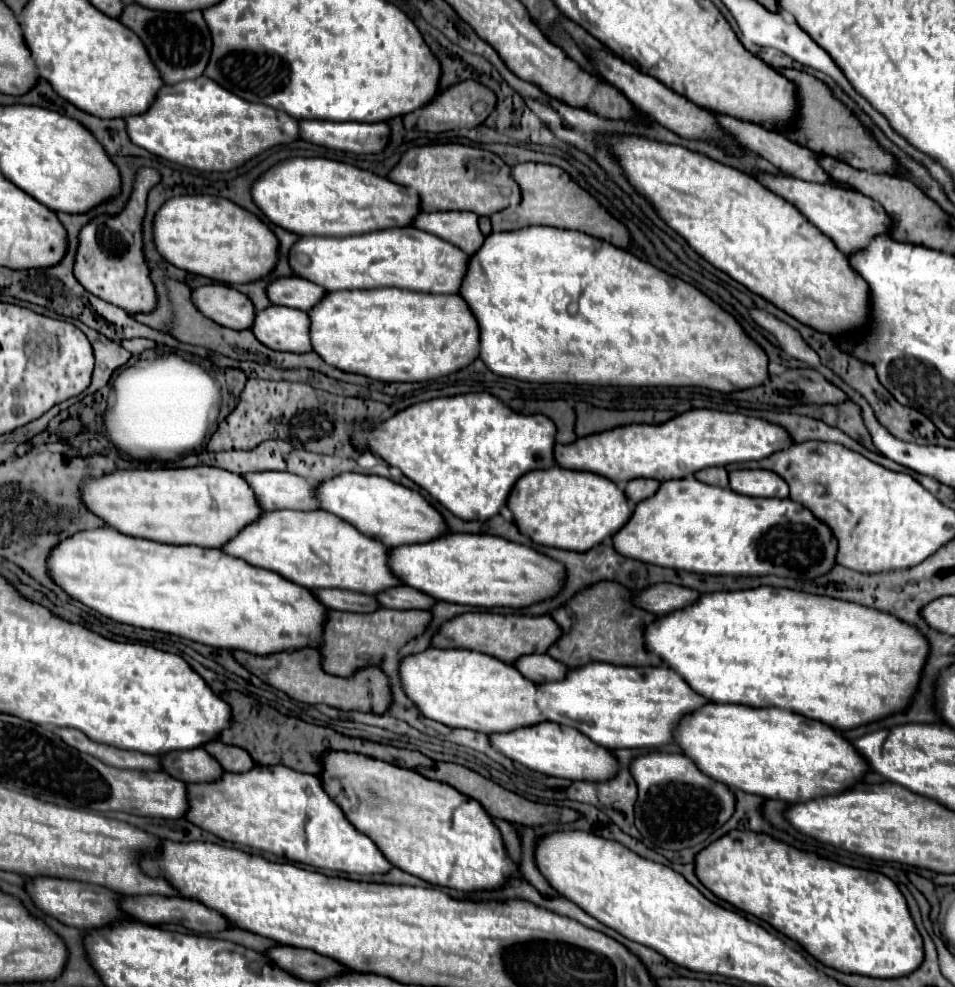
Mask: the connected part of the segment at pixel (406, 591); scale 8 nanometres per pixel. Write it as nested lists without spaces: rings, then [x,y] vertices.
[[[397,586],[385,590],[377,594],[377,600],[381,602],[381,606],[395,610],[431,610],[435,606],[435,600],[431,596],[425,596],[409,586]]]

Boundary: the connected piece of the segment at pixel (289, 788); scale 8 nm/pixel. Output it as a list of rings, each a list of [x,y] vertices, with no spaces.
[[[255,764],[249,772],[223,772],[215,782],[197,782],[187,784],[187,804],[189,812],[185,820],[215,834],[221,840],[235,842],[241,846],[249,846],[253,850],[271,852],[275,856],[283,856],[291,862],[303,862],[315,868],[329,868],[347,874],[375,874],[387,872],[393,866],[381,856],[379,848],[361,832],[357,832],[341,808],[325,794],[321,780],[317,776],[301,774],[297,770],[285,766],[259,766]]]

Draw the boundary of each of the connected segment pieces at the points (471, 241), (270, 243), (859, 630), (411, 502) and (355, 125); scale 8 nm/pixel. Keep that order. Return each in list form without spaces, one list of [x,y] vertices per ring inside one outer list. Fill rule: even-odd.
[[[423,212],[415,218],[415,226],[459,246],[467,254],[475,254],[485,242],[485,234],[479,230],[477,214],[473,212]]]
[[[175,196],[155,216],[157,250],[173,266],[223,284],[249,284],[265,278],[277,266],[279,240],[273,230],[249,210],[219,196]]]
[[[759,586],[755,590],[737,590],[737,592],[713,592],[713,594],[703,594],[697,604],[671,612],[663,616],[659,622],[651,624],[645,628],[645,648],[659,656],[669,668],[677,670],[687,684],[691,684],[693,690],[703,694],[705,698],[721,704],[745,704],[753,708],[769,708],[777,706],[783,710],[791,710],[797,714],[803,714],[807,718],[819,720],[823,724],[829,724],[835,730],[853,730],[877,720],[883,720],[893,714],[901,714],[913,700],[917,686],[923,676],[923,668],[929,656],[929,642],[927,638],[911,624],[905,624],[903,620],[897,620],[895,616],[889,616],[889,612],[877,612],[875,608],[865,608],[859,604],[849,604],[843,600],[833,600],[829,596],[815,596],[799,590],[789,590],[789,588],[773,588],[773,586]]]
[[[347,472],[317,484],[323,510],[347,520],[359,532],[393,548],[399,544],[425,544],[441,532],[449,532],[443,516],[419,494],[383,476]]]
[[[299,120],[301,136],[307,142],[353,154],[379,154],[389,144],[389,122],[327,122]]]

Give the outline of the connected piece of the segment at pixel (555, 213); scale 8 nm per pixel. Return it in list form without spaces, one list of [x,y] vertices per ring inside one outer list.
[[[525,162],[525,164],[513,166],[511,174],[521,186],[523,200],[515,210],[509,208],[509,210],[503,210],[503,212],[497,212],[491,216],[491,224],[493,224],[495,232],[519,230],[519,228],[527,228],[527,226],[553,226],[553,228],[585,232],[593,238],[607,240],[609,244],[619,246],[619,248],[631,246],[629,230],[619,220],[615,220],[589,192],[585,192],[577,182],[573,182],[571,176],[565,170],[561,170],[559,166]]]

